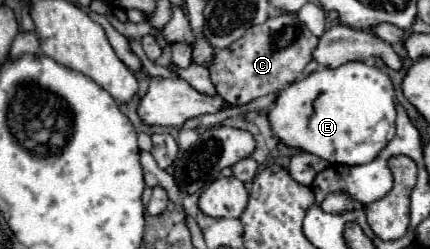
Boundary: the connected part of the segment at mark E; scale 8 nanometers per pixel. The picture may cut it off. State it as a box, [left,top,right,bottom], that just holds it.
[268,62,396,164]

